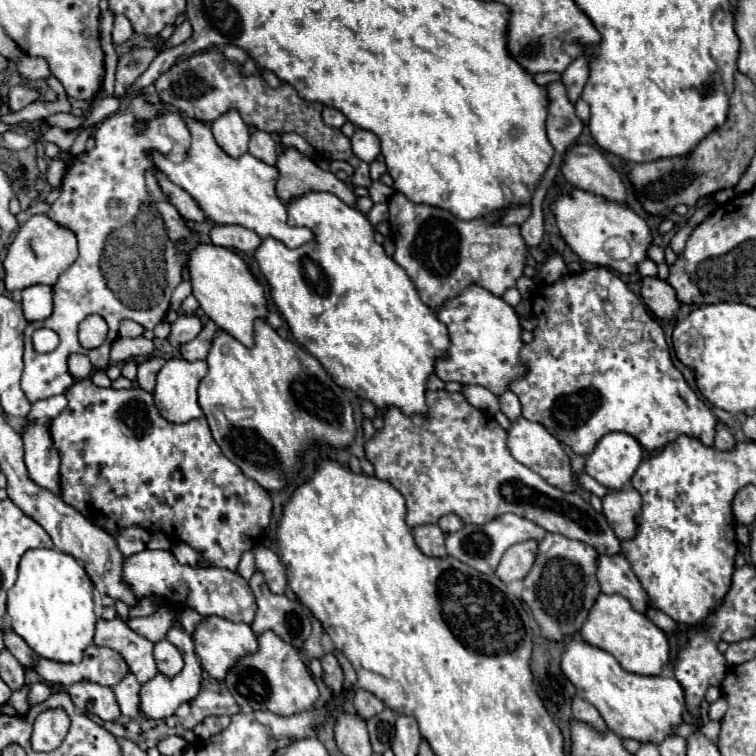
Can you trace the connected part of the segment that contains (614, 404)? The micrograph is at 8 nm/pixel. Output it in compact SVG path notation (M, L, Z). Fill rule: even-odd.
M590 268L580 274L568 274L556 284L538 286L530 302L538 326L534 340L520 352L528 364L528 374L510 384L526 420L546 426L550 434L582 456L592 454L598 440L608 432L626 432L648 452L664 448L664 444L670 444L682 434L698 438L704 446L714 446L716 416L672 364L660 324L614 272L608 268Z

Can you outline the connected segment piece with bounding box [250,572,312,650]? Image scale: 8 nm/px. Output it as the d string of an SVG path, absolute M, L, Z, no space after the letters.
M254 572L254 576L250 578L250 588L258 604L256 618L252 622L254 634L272 630L284 642L300 650L312 630L310 618L304 606L294 598L268 592L268 586L264 584L264 576L260 576L260 572Z

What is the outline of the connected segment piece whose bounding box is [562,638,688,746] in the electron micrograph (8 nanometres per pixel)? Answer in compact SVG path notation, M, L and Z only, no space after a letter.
M572 638L562 654L562 670L566 678L576 686L578 696L594 704L600 716L606 720L608 728L616 732L622 740L638 740L642 744L660 744L664 738L674 736L676 728L684 724L686 698L680 682L666 676L640 676L626 672L612 654L594 648L584 640Z

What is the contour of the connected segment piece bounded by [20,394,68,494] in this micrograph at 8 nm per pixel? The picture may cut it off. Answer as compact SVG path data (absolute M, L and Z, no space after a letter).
M64 394L46 398L46 400L38 400L32 404L30 414L24 418L24 426L22 426L22 440L24 440L24 462L28 468L28 476L42 488L60 494L60 456L52 444L52 436L50 436L50 422L66 408L68 400Z

